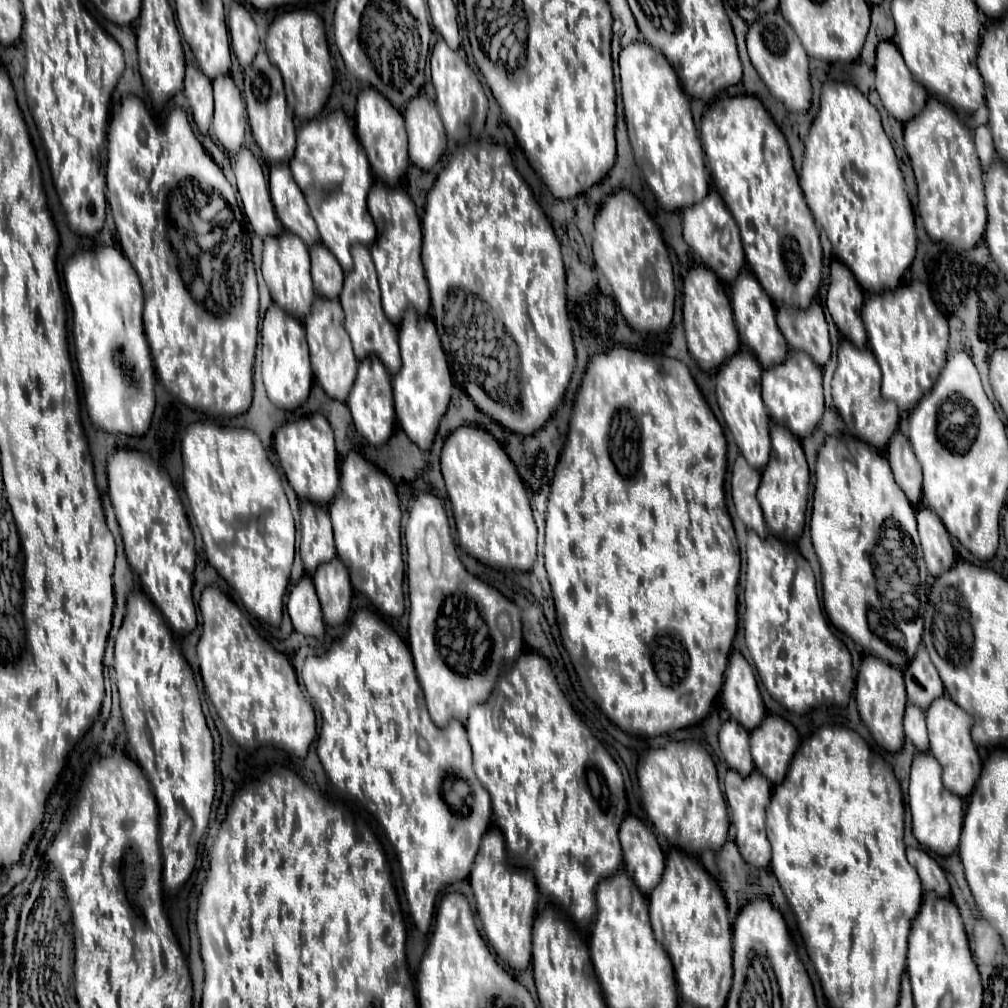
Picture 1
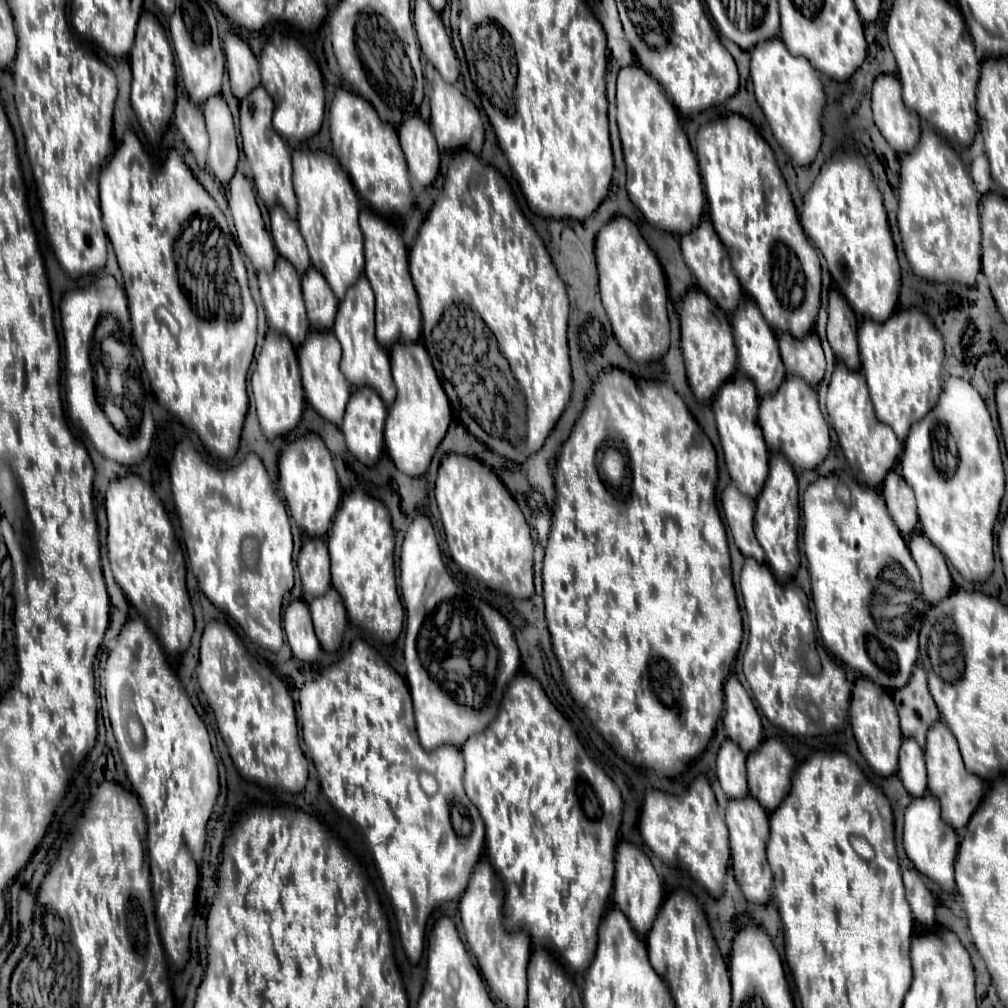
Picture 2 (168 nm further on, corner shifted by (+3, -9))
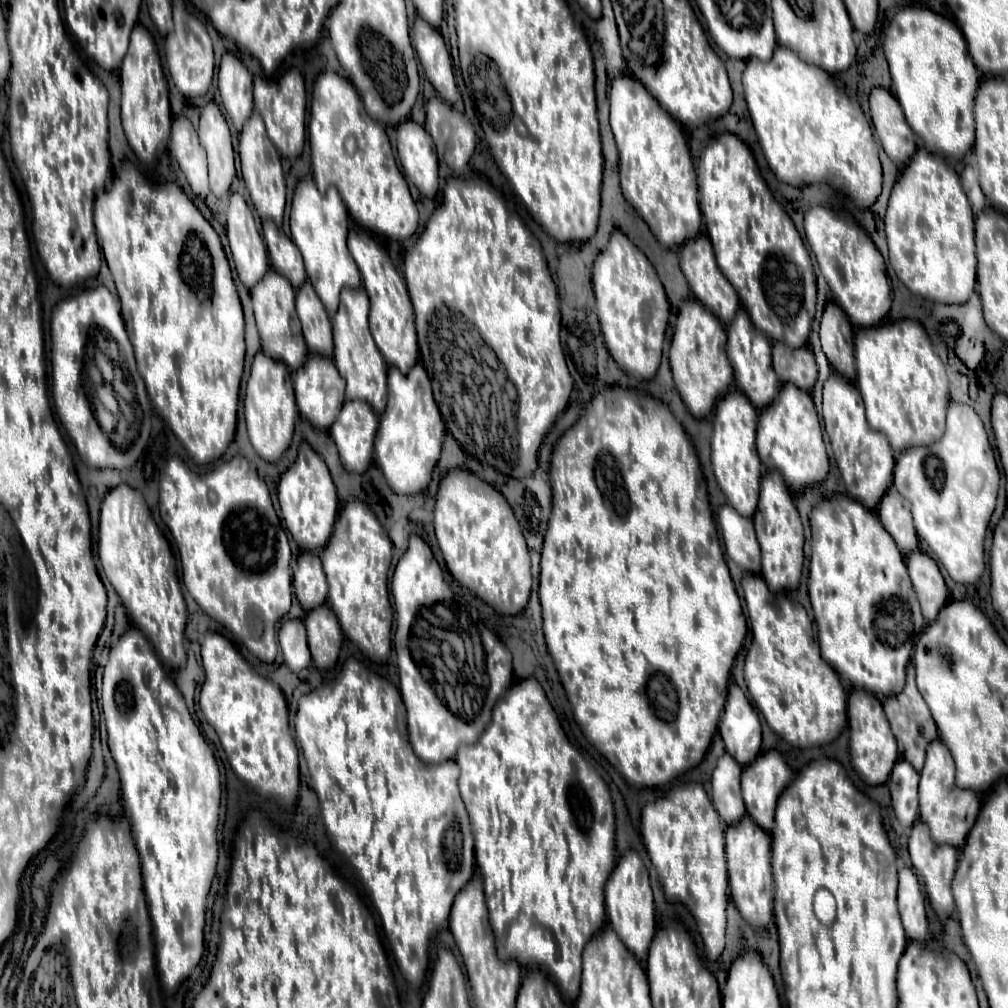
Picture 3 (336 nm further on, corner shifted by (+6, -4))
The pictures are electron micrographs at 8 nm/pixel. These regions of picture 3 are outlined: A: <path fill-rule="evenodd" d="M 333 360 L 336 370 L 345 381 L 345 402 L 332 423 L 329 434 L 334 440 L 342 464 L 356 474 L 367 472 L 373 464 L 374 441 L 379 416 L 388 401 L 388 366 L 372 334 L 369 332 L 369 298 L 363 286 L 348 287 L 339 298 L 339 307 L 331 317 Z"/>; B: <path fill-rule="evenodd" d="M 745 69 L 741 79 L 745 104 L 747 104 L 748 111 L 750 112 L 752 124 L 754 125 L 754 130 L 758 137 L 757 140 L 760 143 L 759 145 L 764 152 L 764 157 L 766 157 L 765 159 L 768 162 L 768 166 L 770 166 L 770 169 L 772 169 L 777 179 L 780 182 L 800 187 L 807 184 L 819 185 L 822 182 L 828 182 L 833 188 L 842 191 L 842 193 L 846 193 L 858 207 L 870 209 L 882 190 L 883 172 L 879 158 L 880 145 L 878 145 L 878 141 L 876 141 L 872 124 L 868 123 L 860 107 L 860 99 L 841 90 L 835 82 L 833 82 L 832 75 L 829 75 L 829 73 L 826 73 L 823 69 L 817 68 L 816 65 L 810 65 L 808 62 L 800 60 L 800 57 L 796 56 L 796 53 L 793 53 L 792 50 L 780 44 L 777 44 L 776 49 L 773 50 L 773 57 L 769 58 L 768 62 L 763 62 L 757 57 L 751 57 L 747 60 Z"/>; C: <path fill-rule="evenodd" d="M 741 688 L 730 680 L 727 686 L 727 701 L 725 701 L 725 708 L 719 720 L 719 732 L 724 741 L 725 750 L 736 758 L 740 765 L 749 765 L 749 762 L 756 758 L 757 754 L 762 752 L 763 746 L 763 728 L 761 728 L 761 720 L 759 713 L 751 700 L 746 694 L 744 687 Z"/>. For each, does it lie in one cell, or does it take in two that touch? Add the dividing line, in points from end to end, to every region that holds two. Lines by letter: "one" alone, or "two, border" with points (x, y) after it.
A: two, border (345, 400), (364, 400), (378, 416)
B: one
C: one

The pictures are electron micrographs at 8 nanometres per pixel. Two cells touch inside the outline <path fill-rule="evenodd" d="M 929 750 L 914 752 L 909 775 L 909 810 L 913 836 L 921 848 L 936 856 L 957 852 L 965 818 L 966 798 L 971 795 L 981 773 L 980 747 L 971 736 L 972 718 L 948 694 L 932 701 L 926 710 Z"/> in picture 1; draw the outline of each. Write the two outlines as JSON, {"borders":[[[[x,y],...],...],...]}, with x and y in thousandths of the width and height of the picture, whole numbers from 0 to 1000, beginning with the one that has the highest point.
{"borders":[[[[940,688],[925,695],[919,704],[919,717],[922,730],[922,747],[935,761],[935,775],[938,783],[958,793],[963,789],[973,767],[974,751],[972,741],[966,738],[963,730],[964,712],[955,705]]],[[[922,744],[907,746],[902,769],[902,804],[906,817],[906,829],[914,841],[929,849],[940,849],[949,845],[957,812],[958,793],[938,783],[935,761]]]]}

